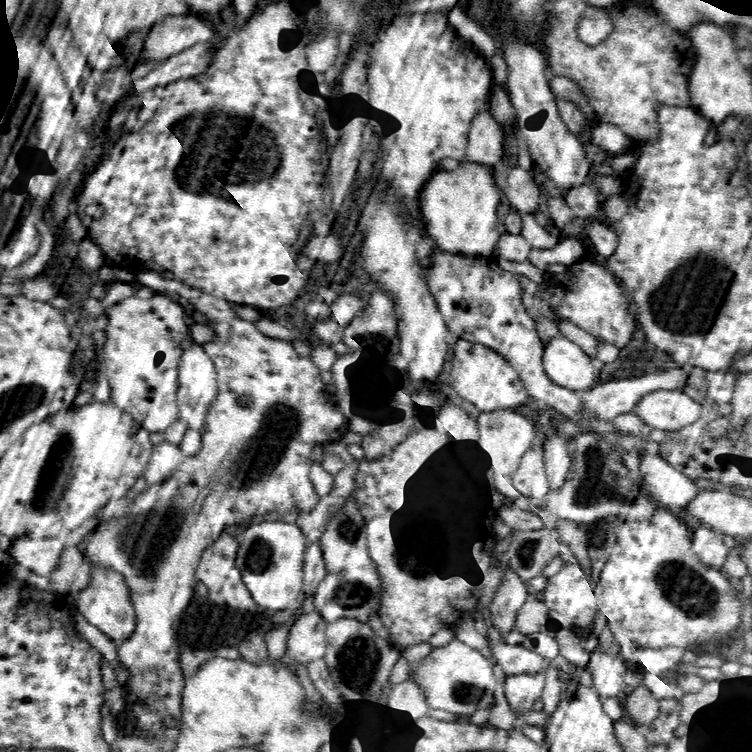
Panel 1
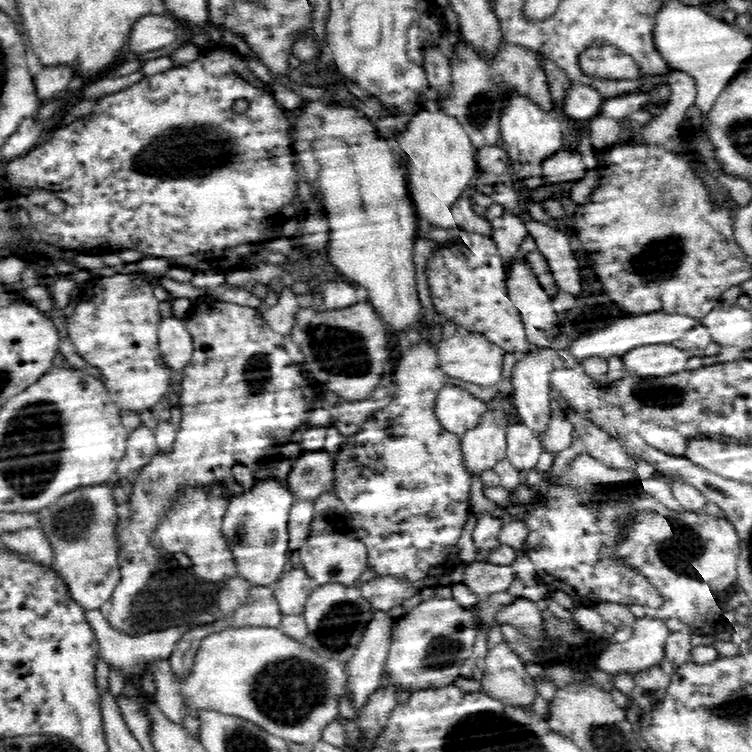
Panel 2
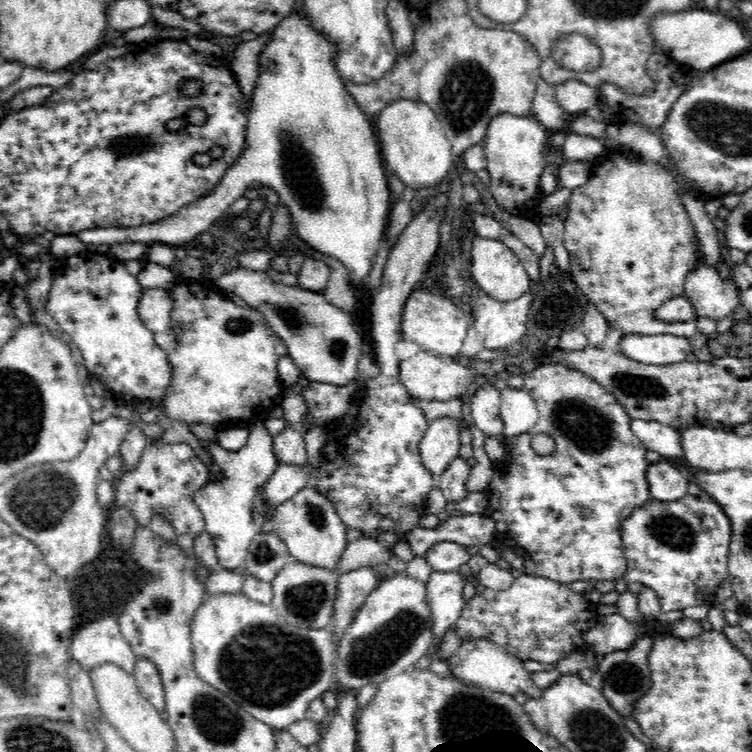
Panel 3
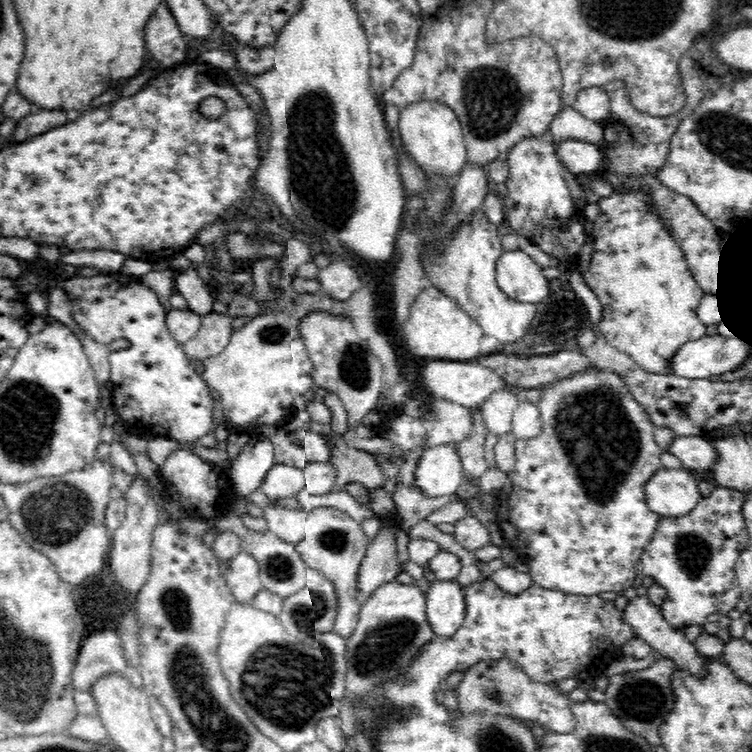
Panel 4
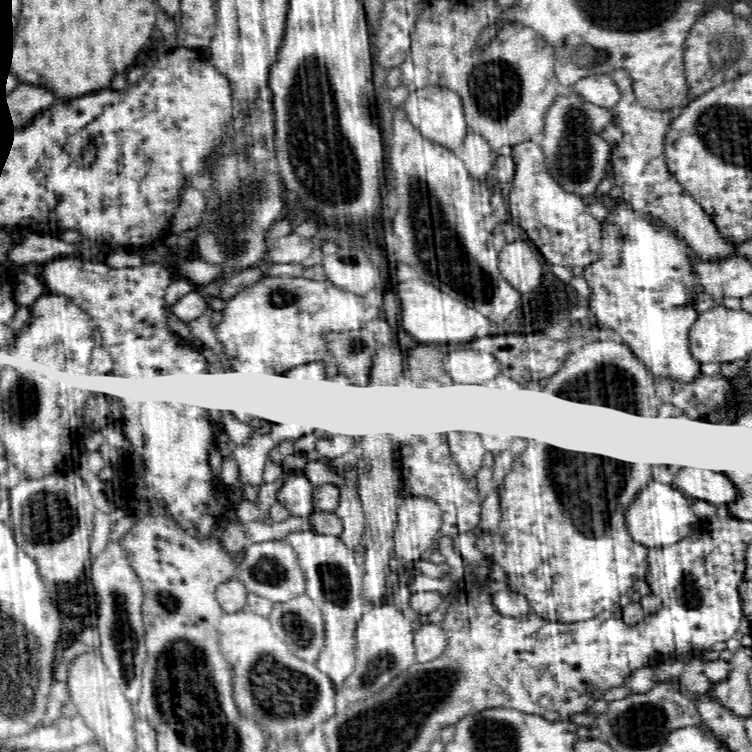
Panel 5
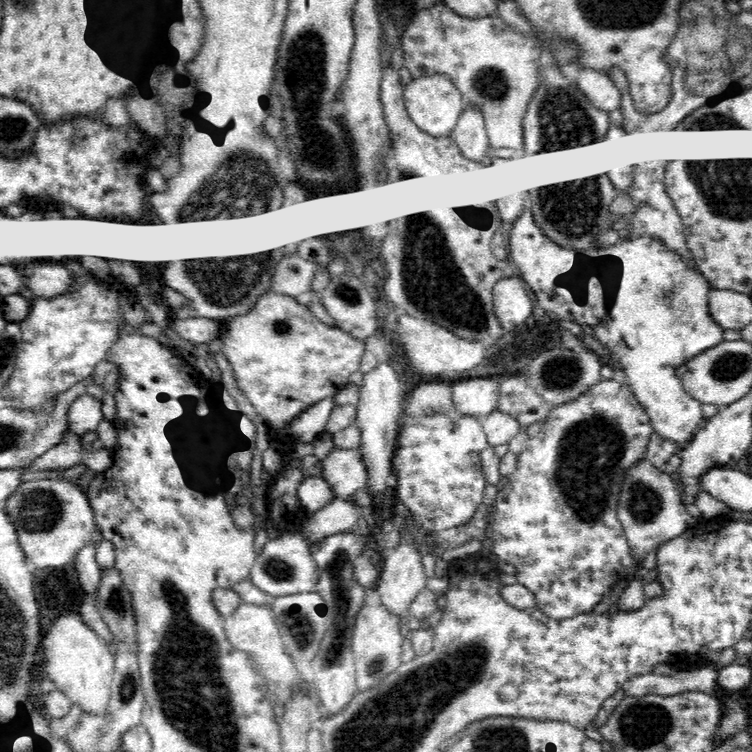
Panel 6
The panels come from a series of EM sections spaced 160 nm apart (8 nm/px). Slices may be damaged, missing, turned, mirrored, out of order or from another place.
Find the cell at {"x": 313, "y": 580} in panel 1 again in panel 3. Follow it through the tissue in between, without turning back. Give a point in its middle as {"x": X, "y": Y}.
{"x": 288, "y": 480}

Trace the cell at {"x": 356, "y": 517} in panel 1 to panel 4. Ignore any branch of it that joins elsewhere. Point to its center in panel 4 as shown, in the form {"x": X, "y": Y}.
{"x": 334, "y": 543}

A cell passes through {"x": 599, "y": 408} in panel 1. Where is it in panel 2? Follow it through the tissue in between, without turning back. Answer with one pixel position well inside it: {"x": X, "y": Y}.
{"x": 633, "y": 332}

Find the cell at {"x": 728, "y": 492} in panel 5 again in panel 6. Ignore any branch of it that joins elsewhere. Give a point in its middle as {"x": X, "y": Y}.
{"x": 741, "y": 491}

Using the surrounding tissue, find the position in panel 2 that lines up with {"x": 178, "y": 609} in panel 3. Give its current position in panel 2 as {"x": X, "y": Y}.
{"x": 201, "y": 630}

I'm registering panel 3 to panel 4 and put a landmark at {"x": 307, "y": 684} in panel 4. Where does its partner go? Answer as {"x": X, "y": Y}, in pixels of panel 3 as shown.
{"x": 290, "y": 661}

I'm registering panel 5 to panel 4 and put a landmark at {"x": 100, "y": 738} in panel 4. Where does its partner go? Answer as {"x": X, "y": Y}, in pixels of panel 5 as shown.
{"x": 97, "y": 745}

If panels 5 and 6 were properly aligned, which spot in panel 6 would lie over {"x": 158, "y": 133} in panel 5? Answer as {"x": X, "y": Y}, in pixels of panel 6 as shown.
{"x": 154, "y": 132}

